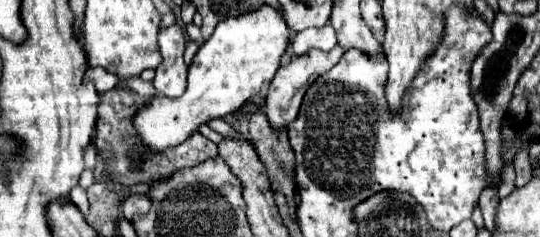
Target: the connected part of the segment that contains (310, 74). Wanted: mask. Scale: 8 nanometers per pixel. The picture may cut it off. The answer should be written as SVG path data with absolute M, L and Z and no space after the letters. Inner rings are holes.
M335 46L331 52L321 52L321 50L311 50L311 54L303 54L303 56L293 56L291 62L287 66L281 66L269 86L269 94L267 94L267 102L265 102L265 114L271 122L271 126L275 130L279 130L283 124L291 124L293 118L297 118L299 114L299 106L301 106L301 100L307 92L307 88L321 76L325 74L327 70L331 70L339 58L343 56L343 50L341 46Z

